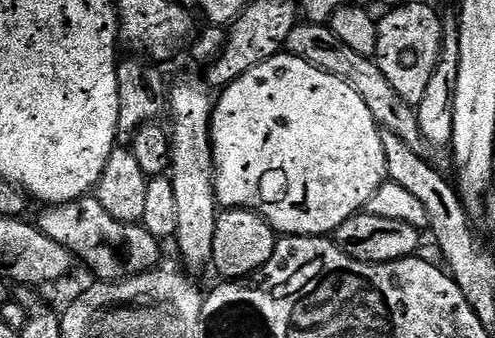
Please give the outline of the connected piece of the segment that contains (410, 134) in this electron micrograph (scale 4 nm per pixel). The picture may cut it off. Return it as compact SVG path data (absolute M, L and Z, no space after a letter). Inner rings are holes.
M307 21L297 22L290 37L286 37L284 51L346 81L346 85L350 85L350 89L354 89L354 93L358 93L358 97L366 101L366 109L370 109L370 113L384 131L394 133L394 137L402 137L406 145L415 148L421 146L420 125L415 106L398 97L398 92L391 87L390 81L386 81L386 76L382 74L382 69L375 59L367 59L362 57L362 53L354 53L354 49L344 44L342 37L333 33L331 26Z

